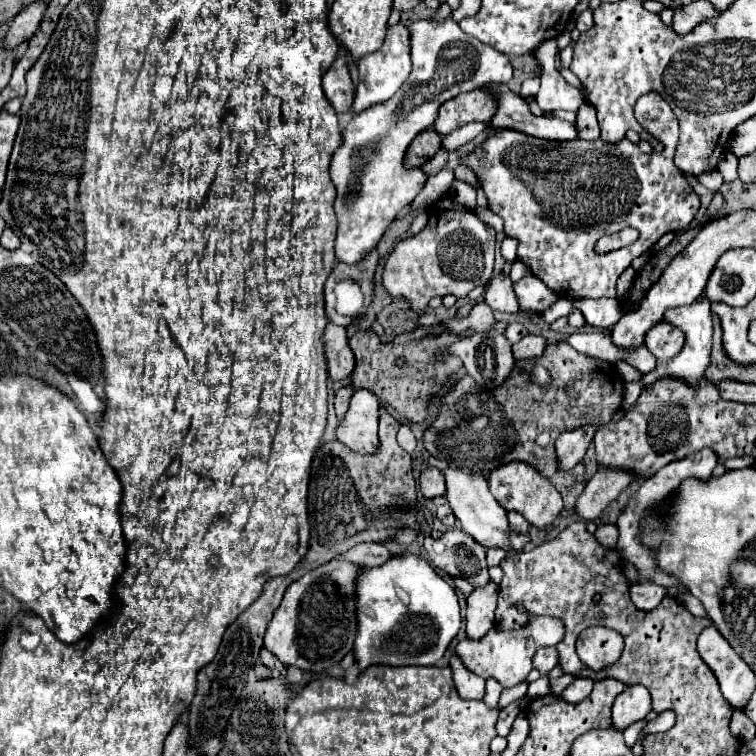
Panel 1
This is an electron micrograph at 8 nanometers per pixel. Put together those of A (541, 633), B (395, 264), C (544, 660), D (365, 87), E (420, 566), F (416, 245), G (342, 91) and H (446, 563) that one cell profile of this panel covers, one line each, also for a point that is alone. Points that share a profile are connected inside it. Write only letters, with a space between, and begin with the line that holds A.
A
B F
C
D
E
G
H

